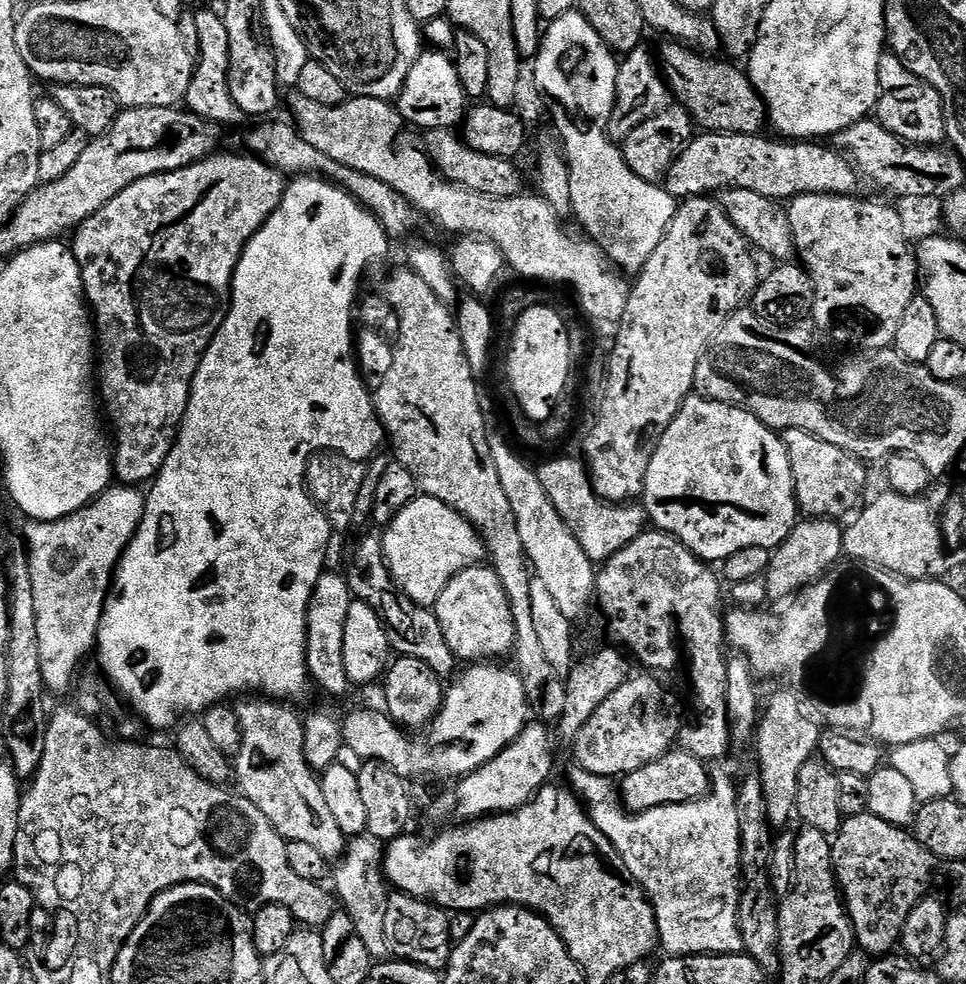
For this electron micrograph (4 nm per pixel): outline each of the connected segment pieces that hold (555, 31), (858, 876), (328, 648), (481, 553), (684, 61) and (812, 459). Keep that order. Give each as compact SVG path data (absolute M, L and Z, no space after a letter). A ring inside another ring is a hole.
M573 10L562 14L543 29L540 51L536 53L534 63L536 69L532 76L537 86L544 91L545 98L552 100L548 108L556 119L554 128L567 157L573 198L572 216L585 228L583 231L587 239L595 242L621 272L638 274L646 266L650 254L658 250L658 242L662 242L674 218L678 201L660 184L651 184L638 178L638 174L626 166L624 155L608 136L608 123L616 105L616 83L620 69L617 53L608 48L602 38L598 38L598 30L586 22L580 11Z
M866 811L849 816L836 831L832 840L832 869L836 871L836 882L842 889L842 899L852 919L852 935L859 951L872 958L887 956L897 947L900 931L910 910L924 896L929 895L932 884L934 857L923 848L911 831L899 824L882 822L882 818Z
M325 571L318 580L307 610L307 668L309 677L332 696L342 696L350 690L348 675L343 661L343 639L347 611L354 597L349 590L347 579Z
M420 494L415 500L406 506L406 510L399 512L397 516L383 529L384 561L388 563L390 574L394 582L414 603L423 608L432 608L446 590L449 582L467 568L475 568L483 565L486 560L484 540L476 533L476 528L466 517L458 514L446 502L438 502L438 498Z
M664 42L658 51L658 63L664 77L664 83L668 85L669 93L674 97L675 103L681 104L692 115L693 121L706 132L737 132L743 136L754 136L765 131L768 108L764 99L758 94L758 90L752 85L752 79L748 77L743 67L735 68L727 59L712 60L711 55L705 54L687 44L679 42Z
M783 429L782 439L786 454L790 454L790 474L794 474L796 506L805 517L841 518L848 511L851 513L865 499L864 487L868 484L865 461L850 455L846 450L838 450L838 446L830 446L830 442L822 442L822 438L806 430Z

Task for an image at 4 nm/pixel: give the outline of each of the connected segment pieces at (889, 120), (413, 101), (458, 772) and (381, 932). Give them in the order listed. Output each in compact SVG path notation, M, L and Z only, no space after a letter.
M891 50L885 51L884 57L878 62L878 86L880 97L874 109L874 116L880 121L880 125L890 130L890 134L908 144L940 146L945 143L948 131L944 103L938 90L934 90L930 82L918 78L918 74L910 71L902 58L898 58Z
M444 50L421 51L414 66L410 66L410 74L406 76L398 97L398 107L405 125L413 129L424 128L423 130L455 129L463 121L469 104L470 97L464 93L455 59Z
M476 662L465 667L468 669L464 673L461 671L451 681L453 684L447 685L440 713L433 718L423 734L409 734L400 725L395 724L391 716L384 710L352 712L342 720L345 745L360 755L363 761L380 760L384 764L389 764L399 776L405 778L445 776L449 782L455 782L461 776L469 776L471 772L478 770L486 762L490 762L490 758L494 758L499 752L506 750L506 746L510 746L510 742L514 742L514 738L518 738L518 734L530 720L526 690L522 686L519 672L511 667L503 668L500 664L503 663Z
M367 834L353 836L347 841L344 854L334 868L334 895L343 911L350 914L350 919L358 929L358 938L362 938L366 950L370 950L374 958L387 957L390 952L386 938L386 906L390 885L384 874L384 849L385 845L378 838Z

